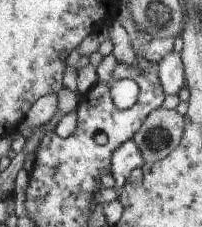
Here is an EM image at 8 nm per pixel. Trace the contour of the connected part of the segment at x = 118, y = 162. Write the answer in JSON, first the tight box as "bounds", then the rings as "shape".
{"bounds":[111,139,144,191],"shape":[[[133,139],[119,146],[111,156],[111,173],[115,179],[116,190],[119,191],[128,181],[135,167],[142,167],[144,163],[143,154]]]}

